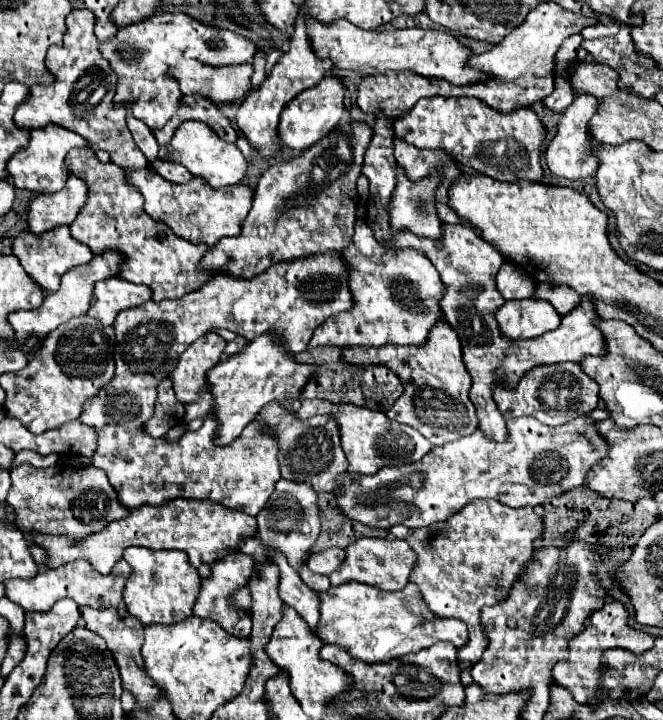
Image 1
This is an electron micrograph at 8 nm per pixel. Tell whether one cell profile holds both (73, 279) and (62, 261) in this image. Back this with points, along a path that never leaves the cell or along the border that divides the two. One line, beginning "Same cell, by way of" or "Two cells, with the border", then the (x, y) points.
Two cells, with the border (46, 292), (55, 292), (60, 287), (62, 276), (68, 270), (80, 267), (82, 264), (87, 264), (95, 255)

